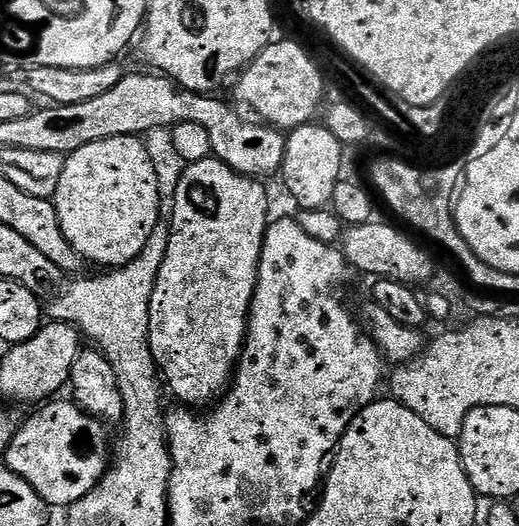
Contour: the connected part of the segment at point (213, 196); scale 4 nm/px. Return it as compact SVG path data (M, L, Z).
M212 156L191 162L186 165L179 180L179 186L175 191L175 214L170 224L170 244L163 257L162 267L159 268L158 279L155 280L154 292L150 300L150 324L149 324L149 344L151 356L154 357L160 377L164 385L178 398L178 403L189 408L205 408L216 403L221 395L229 389L233 381L233 372L237 369L237 363L241 361L241 349L245 347L245 333L249 327L249 309L253 303L253 293L257 287L257 273L261 263L261 245L265 242L265 229L271 221L269 215L269 198L265 195L265 190L260 181L246 178L244 174L237 174L227 165L220 162L218 158Z

